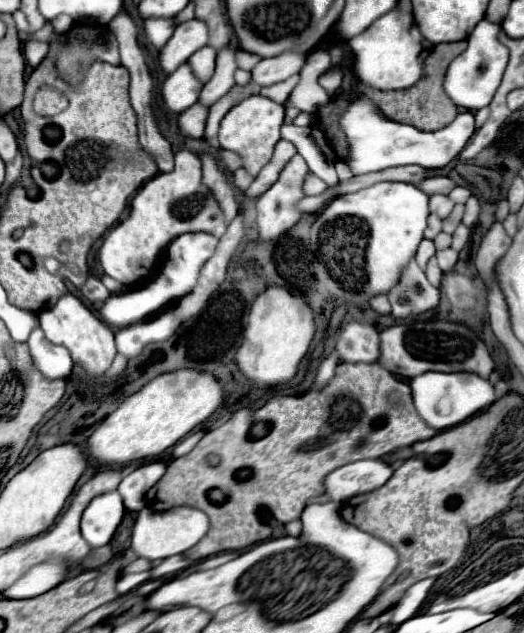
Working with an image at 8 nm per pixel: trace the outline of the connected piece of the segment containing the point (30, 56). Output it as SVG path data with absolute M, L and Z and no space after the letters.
M30 37L30 43L24 45L24 53L26 53L26 61L32 67L38 67L42 63L42 59L46 57L46 53L48 53L48 45Z

